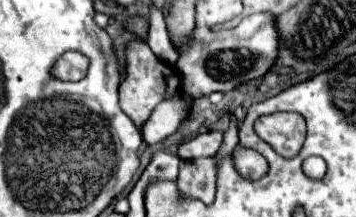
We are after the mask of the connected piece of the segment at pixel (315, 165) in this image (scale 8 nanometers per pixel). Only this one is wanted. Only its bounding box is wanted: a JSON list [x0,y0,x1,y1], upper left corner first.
[302,157,327,179]

